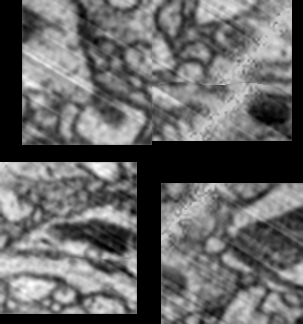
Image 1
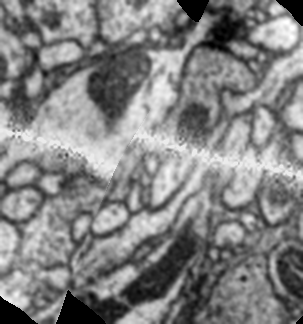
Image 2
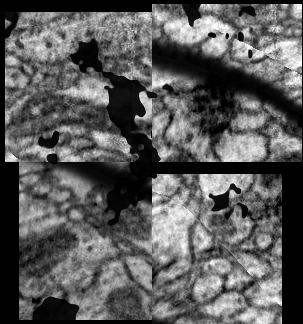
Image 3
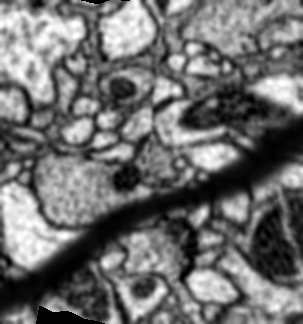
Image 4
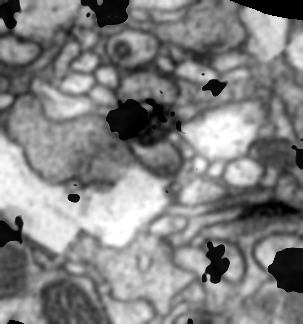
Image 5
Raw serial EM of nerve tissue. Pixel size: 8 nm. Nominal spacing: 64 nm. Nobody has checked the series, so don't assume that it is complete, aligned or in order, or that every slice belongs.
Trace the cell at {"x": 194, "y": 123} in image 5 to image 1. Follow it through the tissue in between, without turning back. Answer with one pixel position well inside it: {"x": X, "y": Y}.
{"x": 29, "y": 290}

